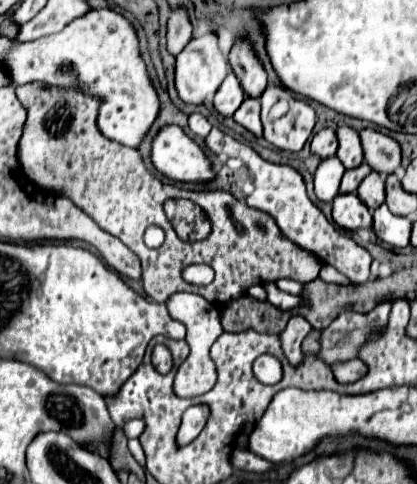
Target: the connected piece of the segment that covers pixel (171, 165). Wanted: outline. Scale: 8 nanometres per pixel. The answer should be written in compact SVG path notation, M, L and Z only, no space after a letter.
M166 125L152 143L152 163L166 177L182 183L210 183L216 173L202 147L178 125Z

